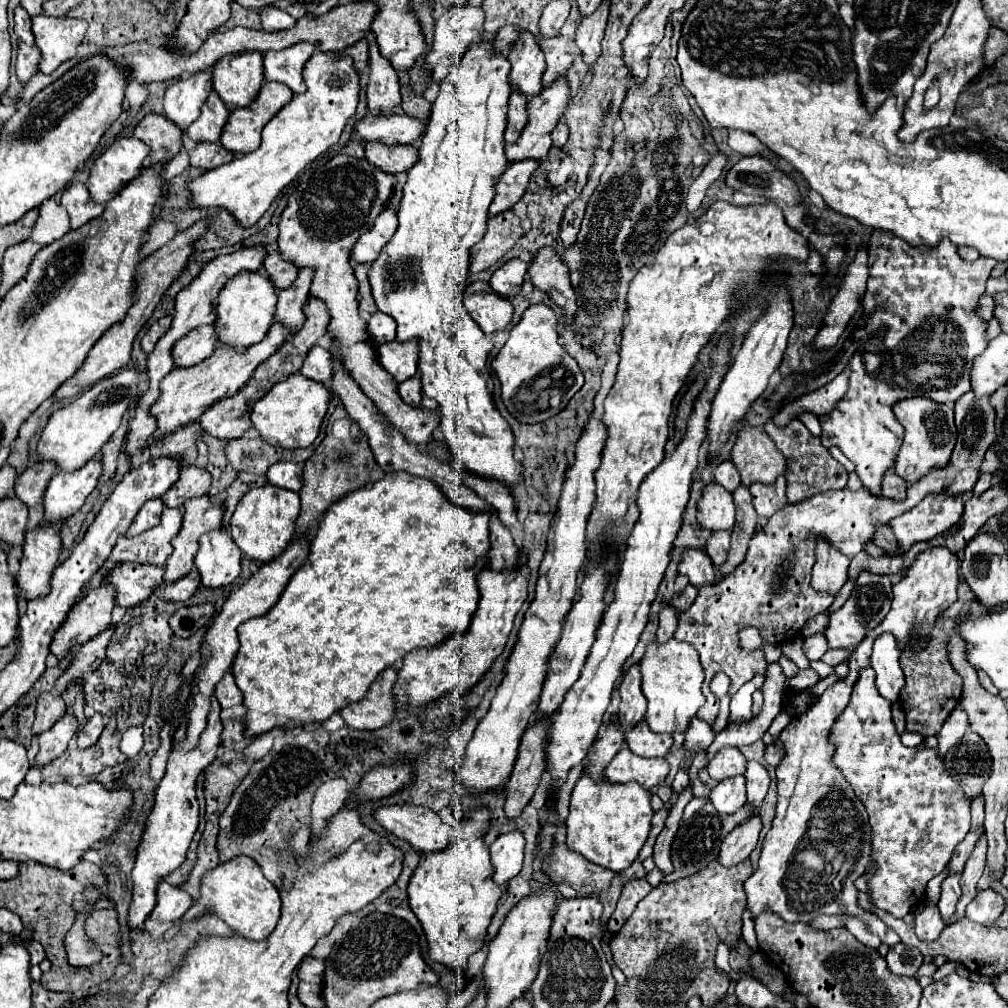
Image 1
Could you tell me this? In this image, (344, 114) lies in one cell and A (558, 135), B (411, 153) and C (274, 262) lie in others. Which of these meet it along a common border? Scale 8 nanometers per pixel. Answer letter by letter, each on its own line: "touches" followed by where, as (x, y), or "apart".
A: apart
B: apart
C: apart

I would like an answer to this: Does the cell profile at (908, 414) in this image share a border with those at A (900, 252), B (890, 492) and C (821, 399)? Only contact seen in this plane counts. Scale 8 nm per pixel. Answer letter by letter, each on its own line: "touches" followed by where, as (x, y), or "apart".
A: touches (900, 422)
B: touches (900, 476)
C: apart

